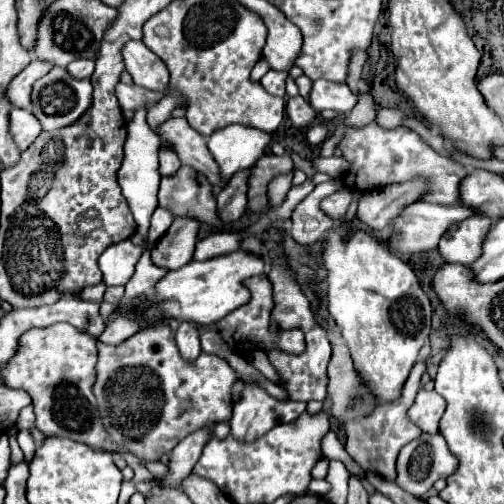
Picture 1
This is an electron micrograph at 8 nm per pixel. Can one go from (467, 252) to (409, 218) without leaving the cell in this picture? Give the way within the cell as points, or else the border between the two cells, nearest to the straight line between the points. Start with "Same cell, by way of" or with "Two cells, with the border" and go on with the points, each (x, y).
Two cells, with the border (438, 248), (439, 240), (449, 229), (449, 226), (476, 215)

